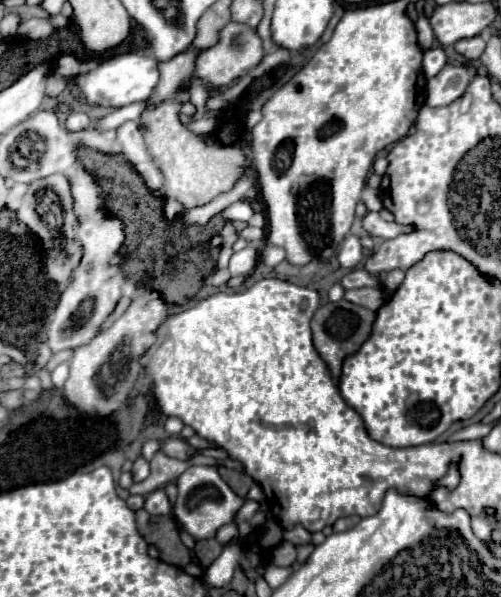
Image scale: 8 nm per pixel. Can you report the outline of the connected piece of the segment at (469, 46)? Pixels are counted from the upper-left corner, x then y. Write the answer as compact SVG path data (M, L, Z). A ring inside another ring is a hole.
M479 34L479 36L463 38L463 40L455 42L453 48L455 48L461 56L465 56L467 60L475 60L475 58L481 56L481 52L483 52L483 48L485 48L485 40L483 40L483 36Z

